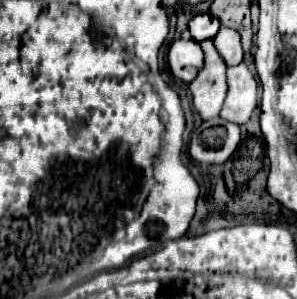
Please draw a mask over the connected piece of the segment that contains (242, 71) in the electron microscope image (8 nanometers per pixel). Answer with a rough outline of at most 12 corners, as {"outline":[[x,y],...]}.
{"outline":[[242,62],[228,68],[228,96],[220,116],[250,120],[258,106],[254,72]]}

